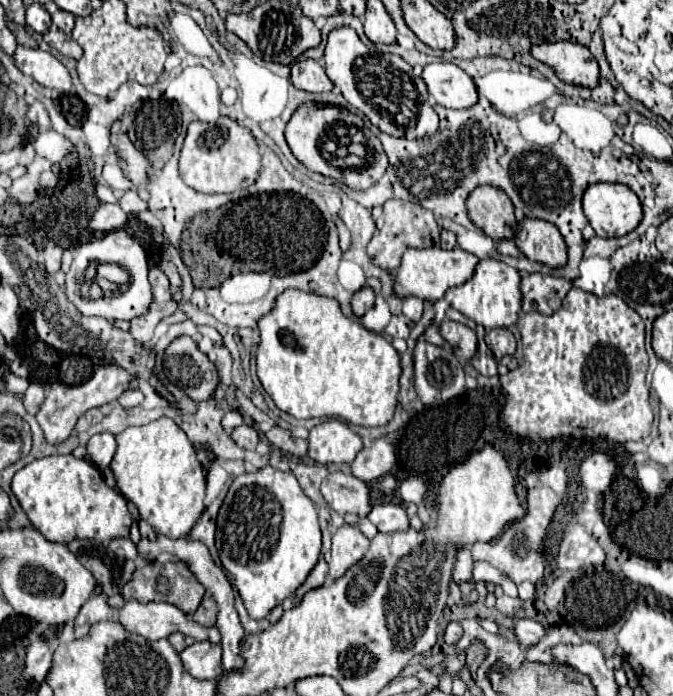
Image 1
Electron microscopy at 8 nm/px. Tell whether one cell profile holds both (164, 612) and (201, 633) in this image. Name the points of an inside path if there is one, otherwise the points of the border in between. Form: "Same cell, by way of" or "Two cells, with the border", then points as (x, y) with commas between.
Same cell, by way of (184, 622)

